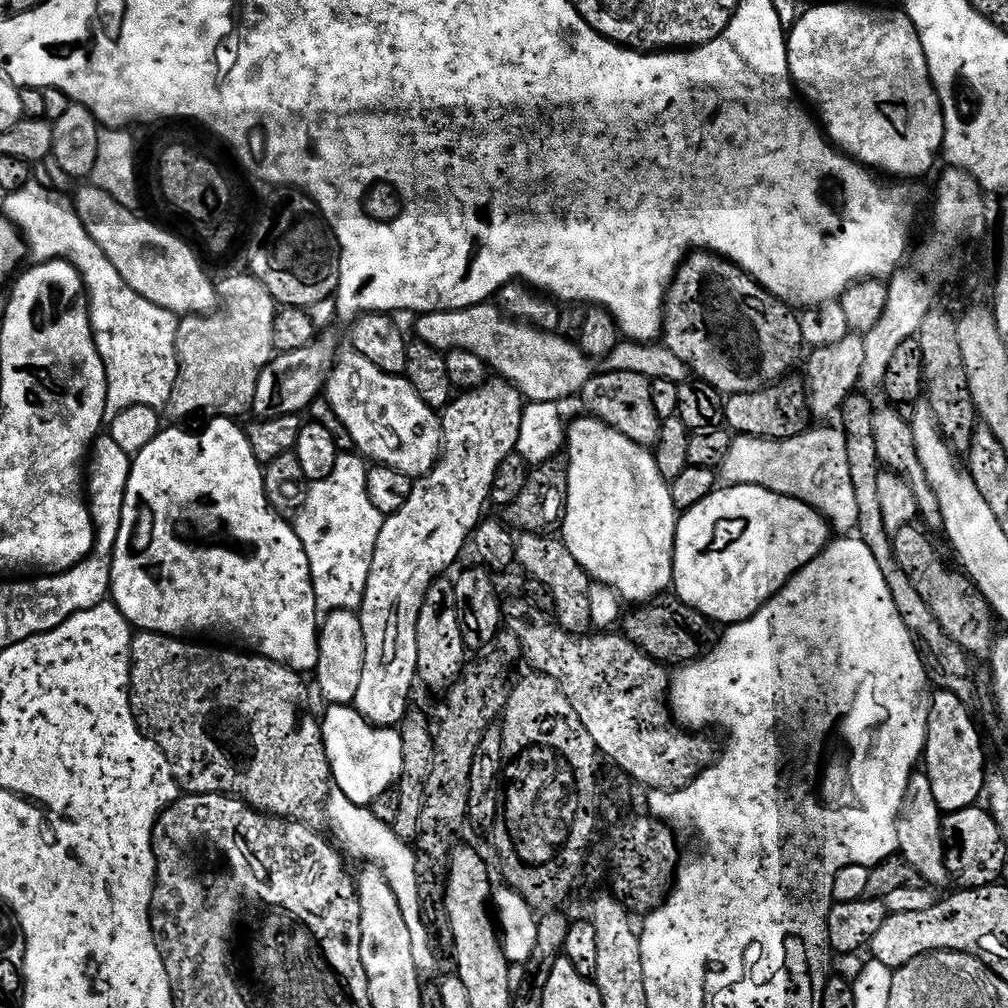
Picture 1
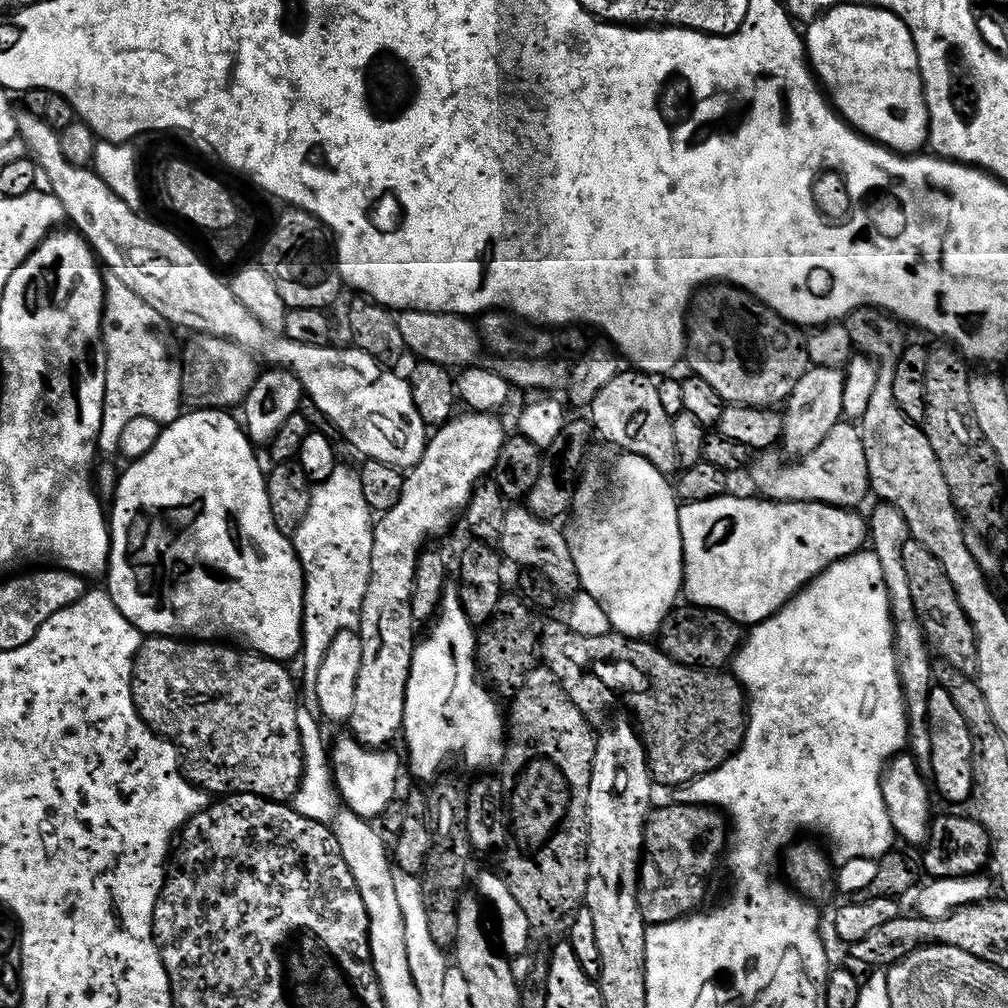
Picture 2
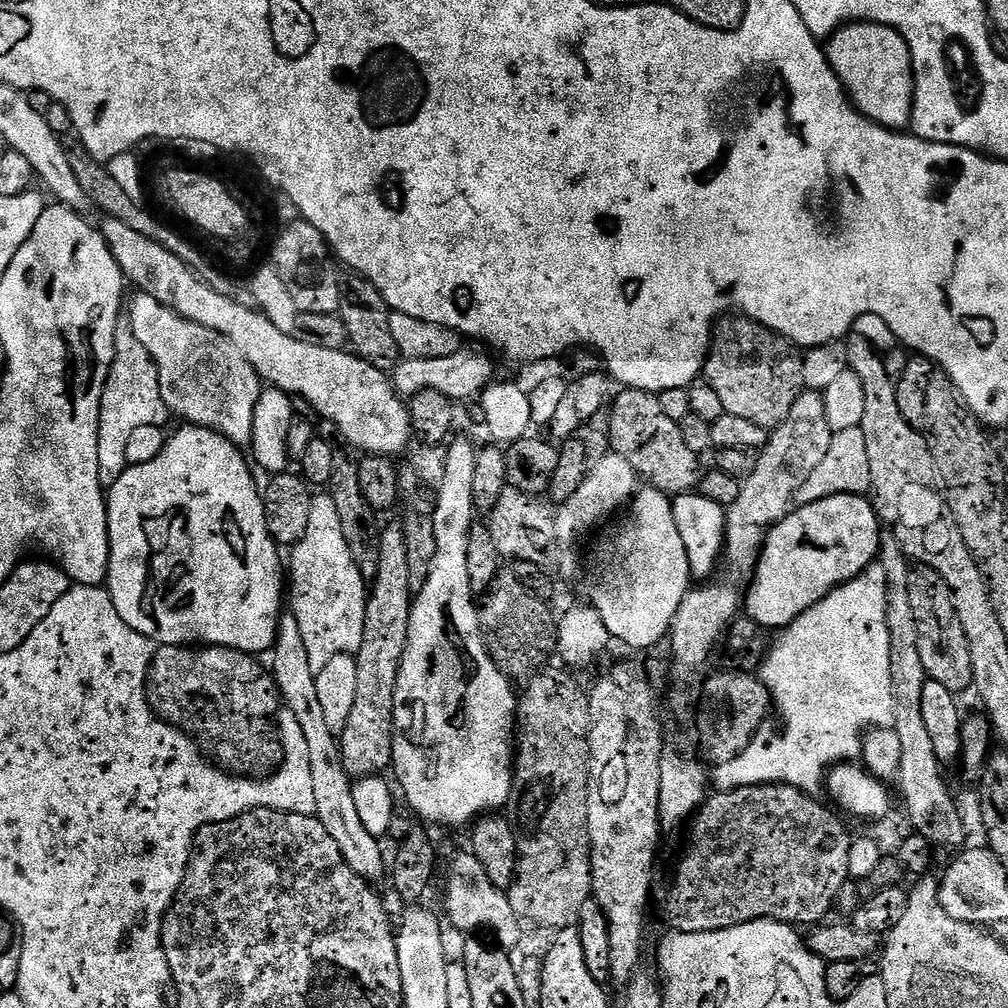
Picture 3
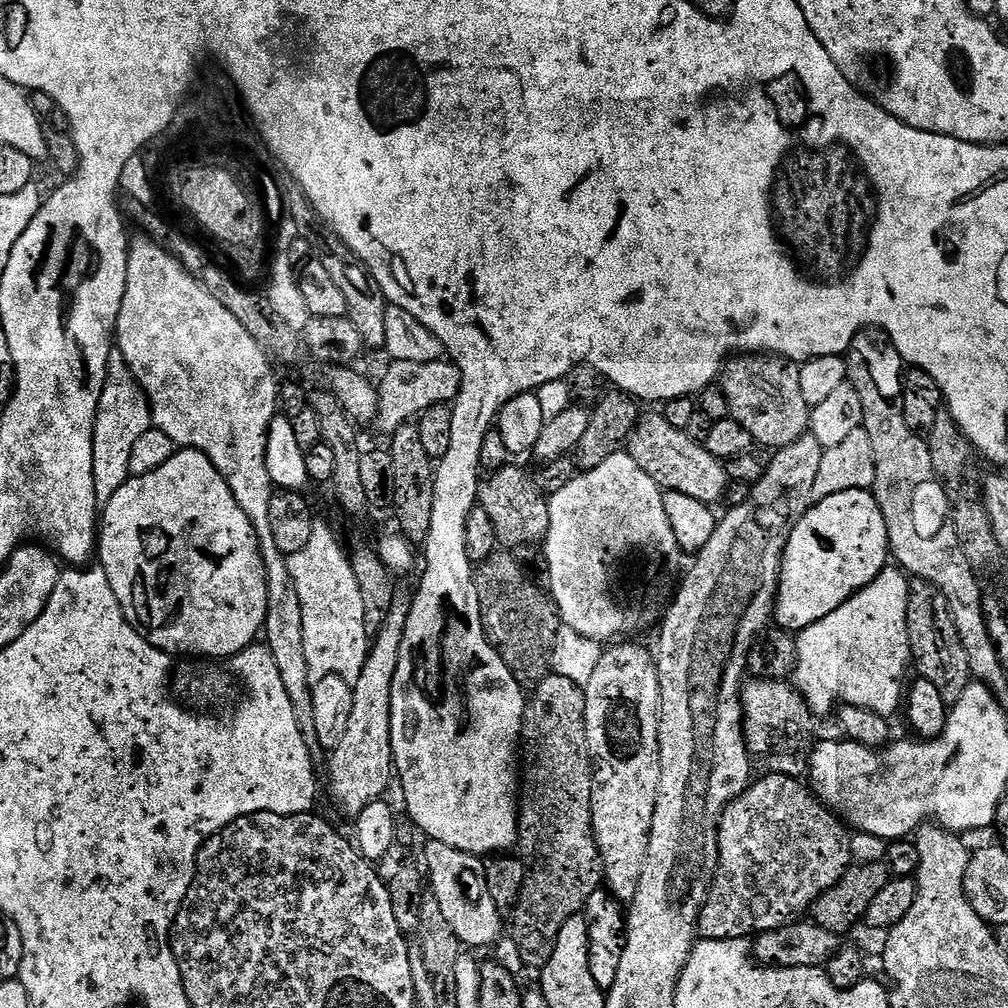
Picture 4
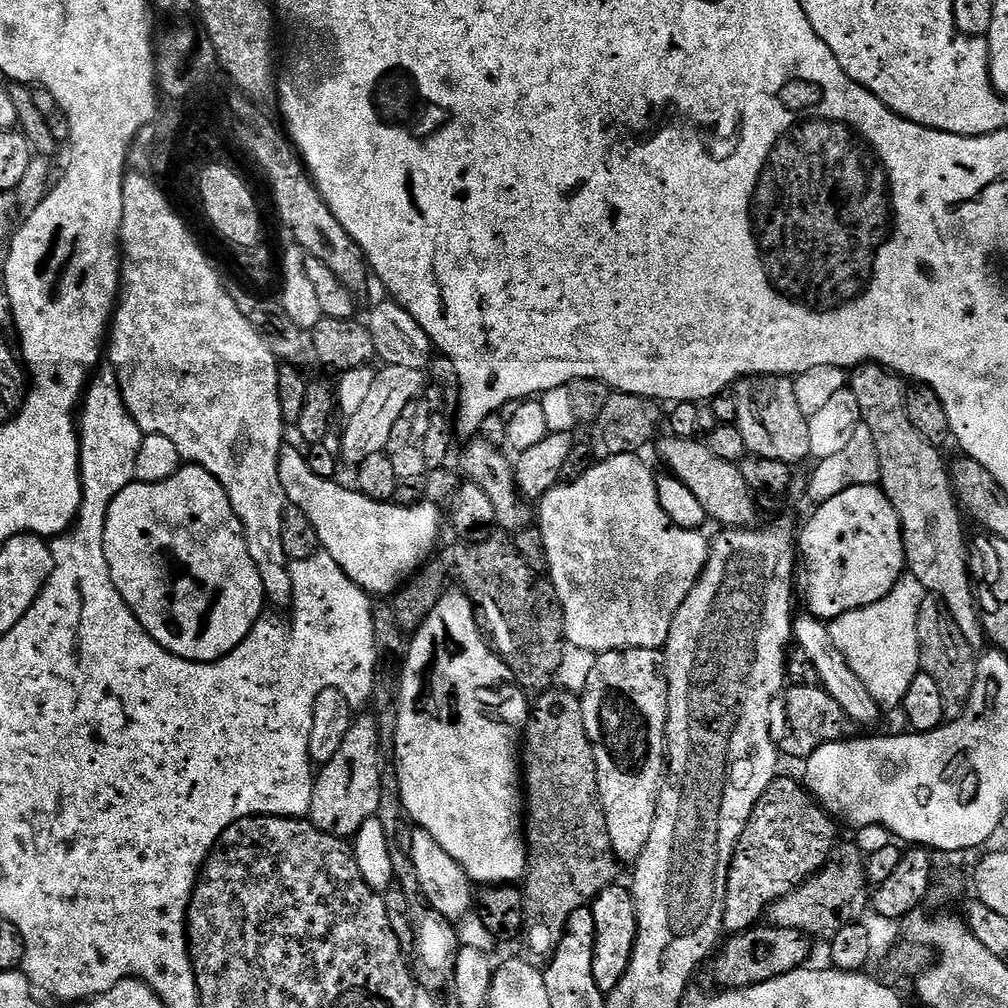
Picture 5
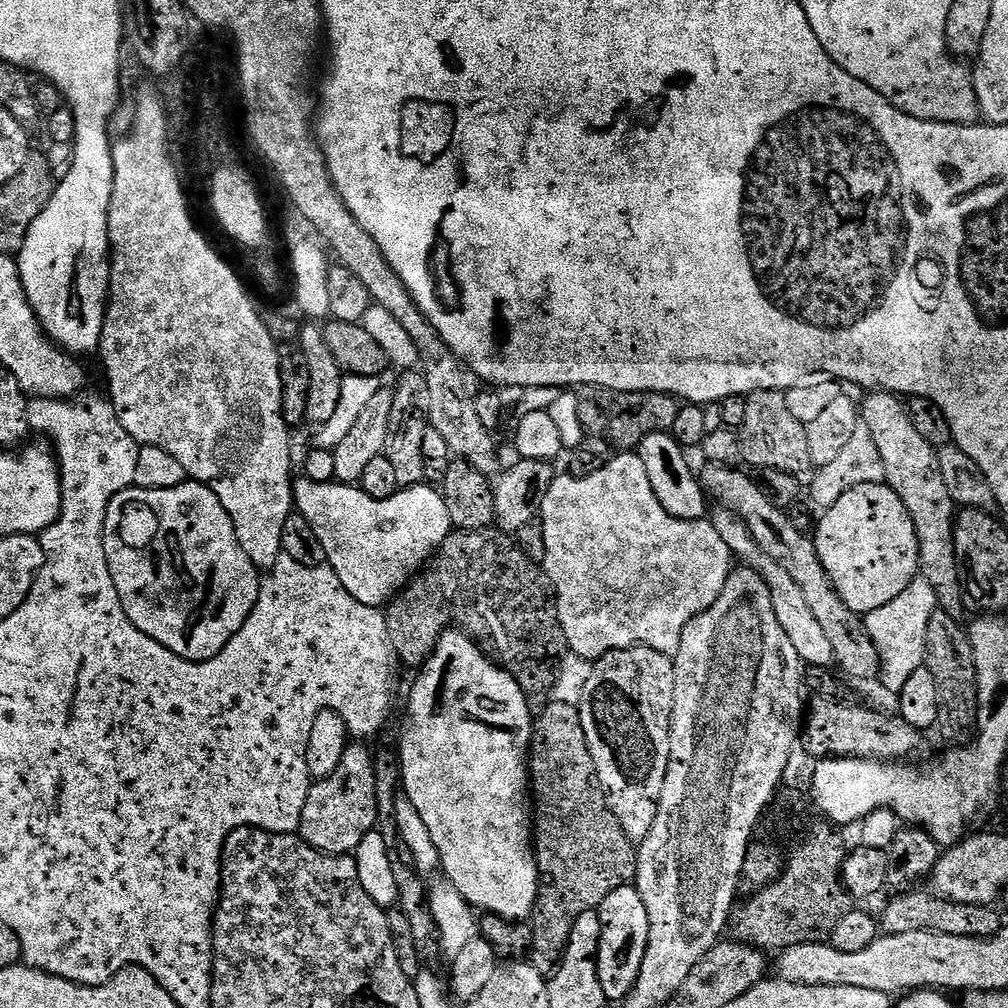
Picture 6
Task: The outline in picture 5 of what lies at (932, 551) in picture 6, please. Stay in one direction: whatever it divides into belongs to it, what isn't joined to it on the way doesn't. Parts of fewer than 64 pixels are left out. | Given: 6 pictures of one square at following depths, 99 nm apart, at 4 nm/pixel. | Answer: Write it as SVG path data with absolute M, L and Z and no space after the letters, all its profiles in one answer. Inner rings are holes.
M869 363L855 369L850 376L850 387L854 398L858 398L861 421L872 431L878 446L879 487L883 488L886 498L890 498L904 531L904 558L907 571L914 578L918 578L918 582L922 582L925 593L944 601L954 622L958 622L958 630L962 630L966 642L970 642L973 648L980 650L985 647L983 644L984 640L986 641L986 633L982 616L976 613L976 600L972 597L972 580L968 577L970 548L967 543L964 545L964 524L960 521L962 509L956 499L946 460L944 464L943 458L940 457L941 449L926 442L926 438L922 438L922 434L918 434L918 430L910 426L910 418L906 414L904 405L906 388L899 383L903 384L895 375Z

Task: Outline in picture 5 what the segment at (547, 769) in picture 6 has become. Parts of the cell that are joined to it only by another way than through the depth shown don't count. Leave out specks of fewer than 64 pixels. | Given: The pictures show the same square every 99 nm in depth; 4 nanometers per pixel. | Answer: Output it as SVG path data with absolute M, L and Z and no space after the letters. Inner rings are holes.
M545 690L539 693L535 699L530 708L528 727L524 729L524 739L522 741L522 780L526 785L526 843L528 846L528 870L524 873L522 881L522 891L524 893L524 931L522 941L524 940L525 946L528 947L529 954L527 953L527 955L533 961L544 962L555 954L556 947L560 945L560 939L564 937L564 931L570 922L570 914L574 914L574 910L579 908L589 907L598 893L606 890L611 884L617 883L616 868L618 869L618 861L616 855L612 852L610 834L606 830L604 807L600 801L600 791L596 785L596 759L592 753L592 744L586 734L584 715L580 709L581 697L575 692Z

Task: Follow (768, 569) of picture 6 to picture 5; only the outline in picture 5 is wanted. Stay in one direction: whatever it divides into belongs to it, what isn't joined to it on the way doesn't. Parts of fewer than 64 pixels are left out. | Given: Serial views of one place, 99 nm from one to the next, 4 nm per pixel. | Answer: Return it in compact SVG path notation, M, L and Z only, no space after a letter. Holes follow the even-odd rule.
M811 614L803 615L797 615L793 619L792 638L795 647L804 652L806 658L810 658L814 670L818 670L820 687L830 694L830 698L834 698L834 702L838 702L838 706L842 706L842 710L846 710L848 719L852 721L853 725L878 723L880 715L882 715L880 703L870 694L870 690L862 682L862 678L858 678L858 674L854 674L854 670L850 670L842 650L838 650L838 646L834 646L834 638L830 638L828 624L823 620L817 620Z

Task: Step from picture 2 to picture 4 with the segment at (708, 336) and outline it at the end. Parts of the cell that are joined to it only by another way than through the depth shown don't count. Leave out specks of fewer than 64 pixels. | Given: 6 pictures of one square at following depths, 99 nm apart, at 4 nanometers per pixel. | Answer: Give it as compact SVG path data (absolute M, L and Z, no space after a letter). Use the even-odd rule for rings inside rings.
M744 354L725 363L718 383L726 394L726 402L730 402L731 419L746 426L759 447L761 444L764 448L779 450L809 431L810 409L806 398L802 398L802 378L797 361L771 354Z

